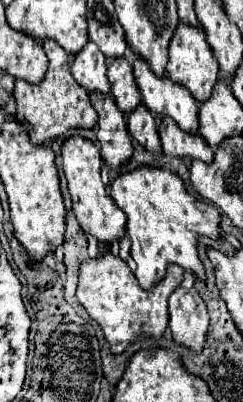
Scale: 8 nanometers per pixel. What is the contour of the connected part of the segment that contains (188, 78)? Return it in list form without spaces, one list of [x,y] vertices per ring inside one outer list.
[[[184,23],[178,25],[174,39],[170,43],[170,61],[166,67],[166,75],[174,83],[186,87],[198,103],[204,103],[206,99],[210,99],[214,83],[218,81],[218,65],[214,63],[214,55],[210,51],[210,45],[206,43],[206,35],[200,27],[190,27]]]

